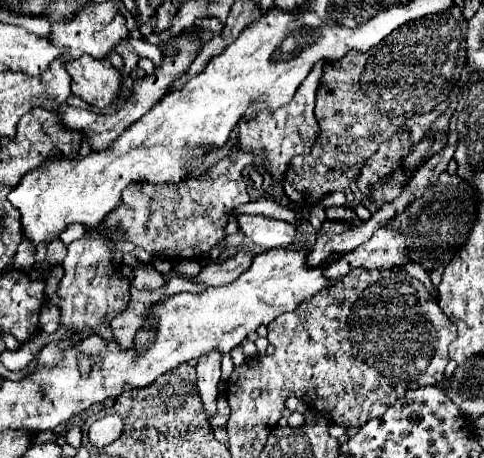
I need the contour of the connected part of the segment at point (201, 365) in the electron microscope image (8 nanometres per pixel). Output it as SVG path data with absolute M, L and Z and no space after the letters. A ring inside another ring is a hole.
M210 352L204 354L196 364L196 386L200 400L204 402L204 412L208 418L216 414L216 398L218 398L218 382L220 382L220 354Z

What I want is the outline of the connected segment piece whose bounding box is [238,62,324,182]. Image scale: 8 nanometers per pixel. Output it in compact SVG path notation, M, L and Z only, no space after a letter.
M316 62L314 70L300 84L298 92L296 92L296 96L292 98L290 104L282 106L274 114L260 112L254 120L240 122L240 126L238 126L238 146L240 146L240 150L254 154L252 166L268 172L274 182L282 182L286 172L288 172L292 158L298 156L298 154L310 154L312 146L316 144L316 140L320 136L320 126L314 118L314 96L316 96L316 90L318 90L322 66L324 66L324 62Z

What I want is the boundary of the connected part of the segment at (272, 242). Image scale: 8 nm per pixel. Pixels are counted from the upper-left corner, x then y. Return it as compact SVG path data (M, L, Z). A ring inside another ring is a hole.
M238 216L238 226L254 244L266 250L276 246L296 246L296 242L300 242L298 228L290 222L266 216Z

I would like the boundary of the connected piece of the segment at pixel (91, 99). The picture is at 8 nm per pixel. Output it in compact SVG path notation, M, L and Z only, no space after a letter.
M88 54L66 64L72 76L72 94L86 100L90 106L106 108L118 96L120 72L108 60L96 60Z

